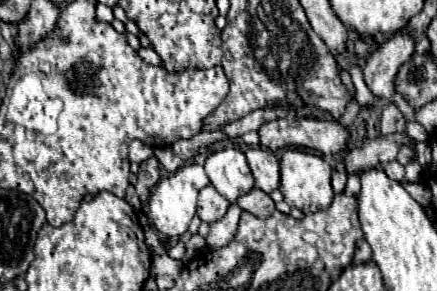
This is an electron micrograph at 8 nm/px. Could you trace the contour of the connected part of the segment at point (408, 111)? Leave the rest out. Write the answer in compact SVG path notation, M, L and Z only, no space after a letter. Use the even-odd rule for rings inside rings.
M400 29L394 35L390 35L368 59L364 67L364 79L370 91L376 97L390 99L398 105L398 109L404 113L406 121L416 121L414 109L394 91L394 75L398 73L398 67L408 61L416 47L416 37L408 33L408 29Z

